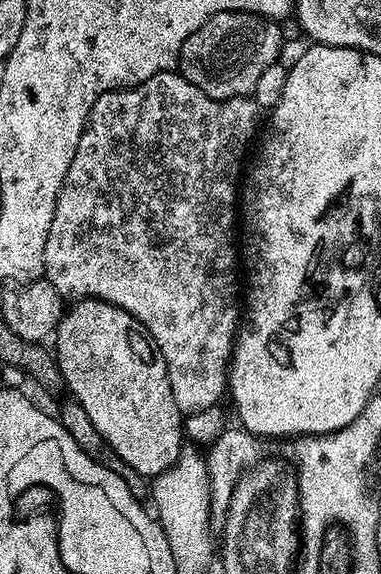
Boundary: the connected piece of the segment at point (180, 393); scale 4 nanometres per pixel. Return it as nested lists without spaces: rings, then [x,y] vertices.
[[[177,70],[156,73],[156,77],[137,87],[105,91],[90,111],[85,133],[78,137],[78,148],[72,157],[72,165],[64,173],[64,185],[56,201],[52,229],[48,229],[44,245],[45,279],[67,300],[102,299],[131,314],[154,339],[162,354],[167,367],[166,379],[171,383],[171,393],[183,413],[215,406],[228,389],[230,357],[234,353],[234,340],[240,326],[240,287],[238,291],[238,275],[234,272],[238,263],[234,256],[234,202],[238,199],[242,158],[258,127],[258,115],[260,108],[253,98],[213,99],[196,89],[196,85],[189,83]]]

